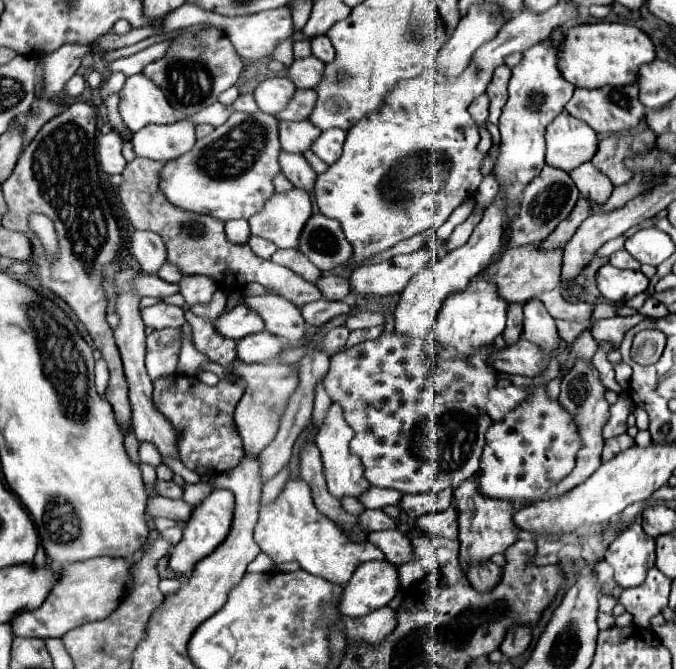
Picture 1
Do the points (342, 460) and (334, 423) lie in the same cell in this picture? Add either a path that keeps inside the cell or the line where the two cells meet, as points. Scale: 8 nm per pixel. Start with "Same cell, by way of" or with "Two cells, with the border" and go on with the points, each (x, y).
Same cell, by way of (340, 435)

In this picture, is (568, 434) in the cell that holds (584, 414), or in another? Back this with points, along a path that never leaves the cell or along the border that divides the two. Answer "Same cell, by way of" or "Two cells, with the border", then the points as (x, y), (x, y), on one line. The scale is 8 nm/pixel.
Two cells, with the border (548, 498), (550, 490), (556, 487), (576, 467), (577, 453), (584, 445), (575, 418), (560, 404), (558, 399)

